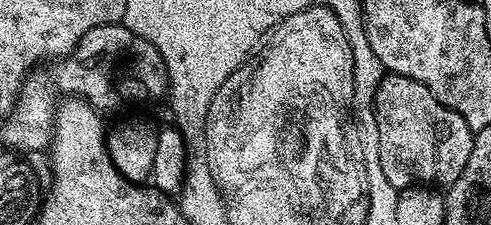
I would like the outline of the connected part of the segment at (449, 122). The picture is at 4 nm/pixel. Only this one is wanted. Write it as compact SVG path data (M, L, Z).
M384 73L375 96L375 119L381 148L381 168L397 191L409 186L430 184L435 188L452 186L465 172L475 135L453 108L441 104L425 84L409 76Z

